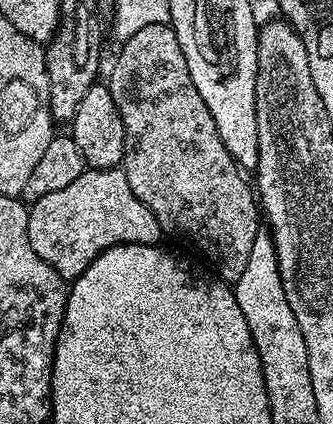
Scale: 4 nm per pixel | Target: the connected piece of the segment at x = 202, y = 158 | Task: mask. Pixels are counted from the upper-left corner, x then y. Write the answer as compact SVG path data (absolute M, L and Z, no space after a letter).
M165 23L147 25L125 39L120 47L122 48L118 51L118 60L115 61L114 68L110 71L108 86L112 93L112 101L116 101L116 109L124 121L126 144L120 166L126 172L128 185L132 185L132 193L136 193L136 197L140 197L140 201L144 201L144 205L148 205L148 209L152 209L156 221L167 236L175 235L176 238L191 243L218 270L217 278L233 285L238 282L240 273L244 273L244 265L248 265L248 256L252 253L252 241L256 241L256 237L260 233L260 204L256 198L255 188L251 184L250 187L246 184L247 176L232 157L232 153L228 153L224 141L220 141L216 121L212 121L212 113L208 113L208 105L204 105L204 97L200 97L196 85L192 85L192 73L188 73L188 61L180 49L174 28Z

